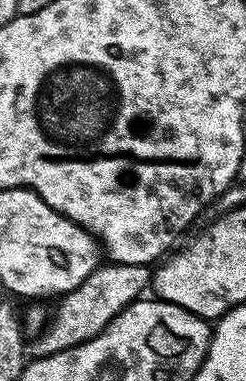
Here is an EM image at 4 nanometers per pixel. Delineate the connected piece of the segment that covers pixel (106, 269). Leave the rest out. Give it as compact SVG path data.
M106 262L92 271L73 292L60 298L46 328L32 341L32 356L48 357L95 338L125 307L138 300L150 286L152 272L146 265Z

